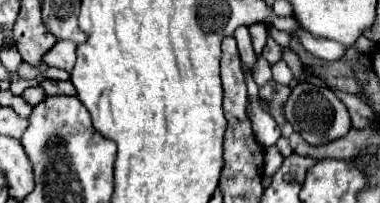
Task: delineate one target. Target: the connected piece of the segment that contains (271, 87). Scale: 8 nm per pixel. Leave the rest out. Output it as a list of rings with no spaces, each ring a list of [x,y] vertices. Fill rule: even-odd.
[[[275,80],[267,82],[267,84],[259,90],[259,96],[271,104],[269,114],[275,118],[275,122],[277,122],[277,124],[279,124],[279,128],[281,128],[281,136],[285,136],[285,138],[289,138],[289,136],[291,136],[291,132],[293,132],[293,128],[289,126],[289,122],[287,122],[287,120],[285,120],[285,116],[281,114],[281,106],[283,106],[285,98],[289,96],[289,92],[291,92],[291,88],[289,88],[289,86],[277,84]]]

